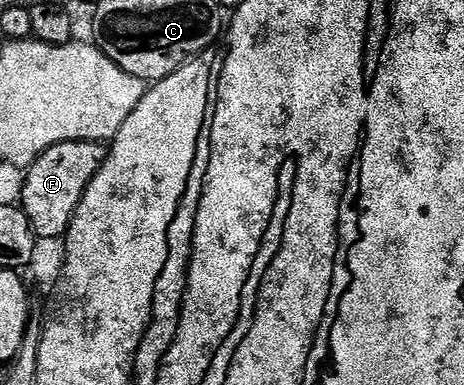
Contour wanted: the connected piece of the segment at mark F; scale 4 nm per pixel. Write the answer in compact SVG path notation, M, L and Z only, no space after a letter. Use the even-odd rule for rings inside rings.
M65 141L45 149L45 153L38 155L34 163L26 168L21 206L29 217L29 225L35 230L36 239L66 236L71 228L73 213L106 156L107 147L103 143Z

